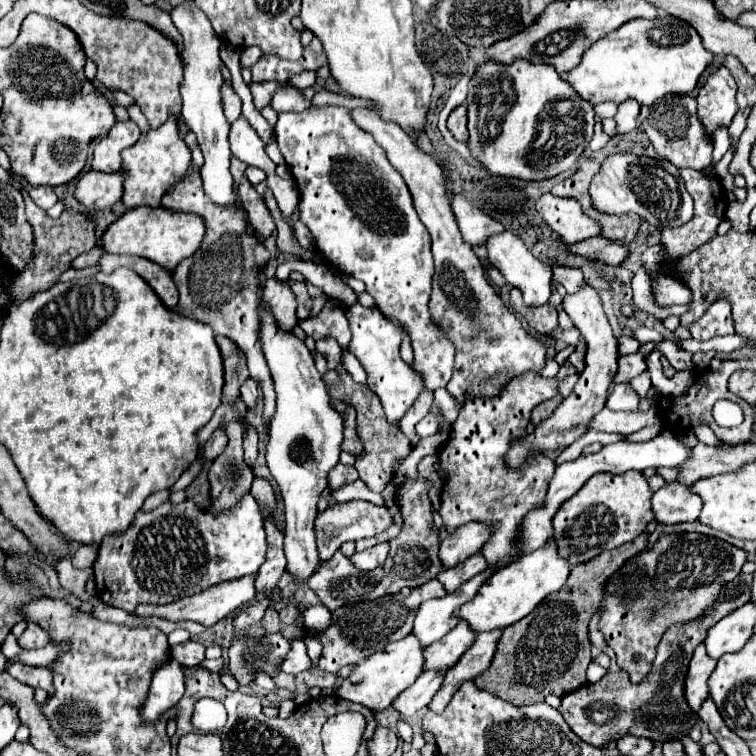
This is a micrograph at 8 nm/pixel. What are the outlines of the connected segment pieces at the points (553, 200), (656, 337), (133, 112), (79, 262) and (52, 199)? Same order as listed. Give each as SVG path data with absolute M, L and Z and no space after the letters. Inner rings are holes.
M545 193L537 199L535 209L543 217L543 221L559 235L563 243L579 243L581 239L599 235L597 223L593 223L593 219L583 215L575 199Z
M639 327L636 330L633 330L632 333L633 338L640 344L645 344L647 342L661 342L666 340L661 334L647 327Z
M131 105L127 111L129 111L129 117L139 125L139 129L141 129L143 133L147 133L147 131L151 129L151 127L149 127L149 123L147 123L147 119L145 119L145 115L141 113L141 109L139 109L137 105Z
M91 249L89 253L83 253L83 255L79 255L77 259L73 259L71 267L75 267L75 269L85 269L85 267L89 267L89 265L97 265L97 257L101 257L101 251L99 251L99 249Z
M33 187L29 191L29 195L41 209L49 209L49 207L53 207L57 203L57 195L53 193L51 187Z

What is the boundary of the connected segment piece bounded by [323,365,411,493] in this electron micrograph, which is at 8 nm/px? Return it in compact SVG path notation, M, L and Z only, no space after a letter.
M341 365L335 371L327 371L323 375L323 381L327 385L331 399L339 399L339 401L355 407L355 411L357 411L357 435L363 443L363 453L357 455L355 467L359 471L361 481L371 491L381 493L393 477L393 463L411 453L411 441L385 419L385 413L383 413L383 407L381 407L381 401L377 399L377 395L373 395L373 391L369 391L367 385L355 383L351 379L351 375Z

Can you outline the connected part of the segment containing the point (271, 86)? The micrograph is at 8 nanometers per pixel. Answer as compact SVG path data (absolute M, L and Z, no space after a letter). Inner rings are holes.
M251 83L249 89L251 89L251 93L253 93L255 107L261 111L261 107L269 105L273 93L275 93L279 87L281 87L279 83Z

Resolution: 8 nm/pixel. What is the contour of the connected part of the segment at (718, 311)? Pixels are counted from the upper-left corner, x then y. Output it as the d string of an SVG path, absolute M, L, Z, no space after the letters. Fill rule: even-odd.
M717 299L705 315L689 327L689 331L697 341L707 341L717 335L735 335L731 303L727 299Z

